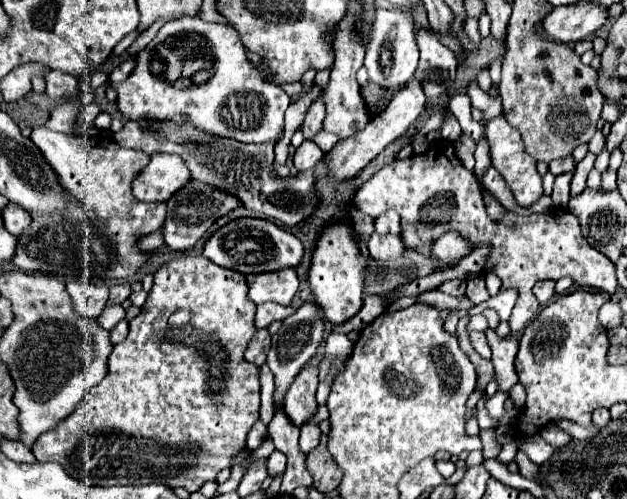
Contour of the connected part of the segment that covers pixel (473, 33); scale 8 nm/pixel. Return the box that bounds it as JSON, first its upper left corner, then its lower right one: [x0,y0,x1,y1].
[464,18,481,47]

